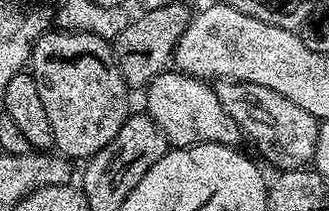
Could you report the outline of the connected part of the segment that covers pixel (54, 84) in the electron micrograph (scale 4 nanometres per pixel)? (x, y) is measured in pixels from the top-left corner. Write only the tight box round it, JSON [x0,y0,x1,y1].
[30,28,130,160]

